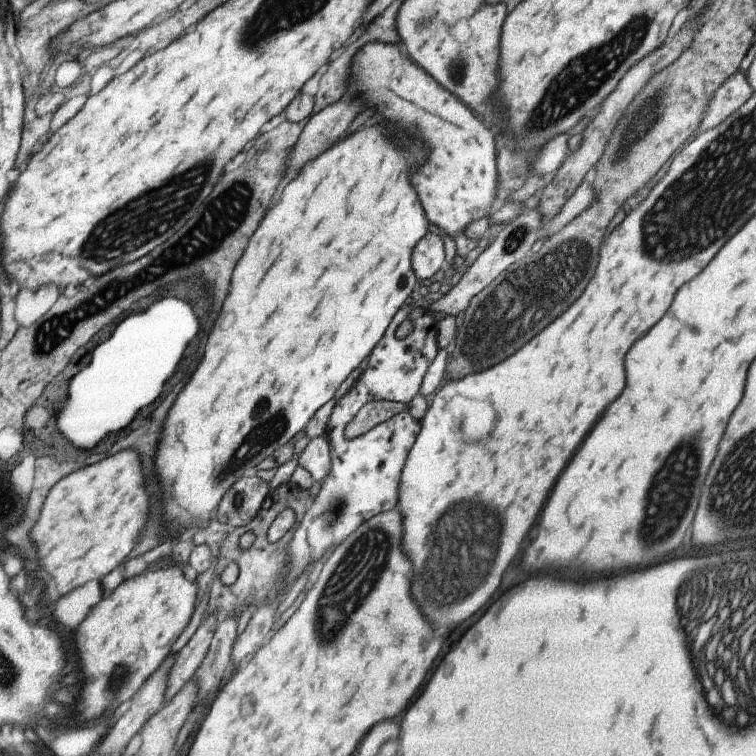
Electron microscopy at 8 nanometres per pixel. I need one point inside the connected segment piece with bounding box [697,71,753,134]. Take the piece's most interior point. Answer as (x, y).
(730, 95)

